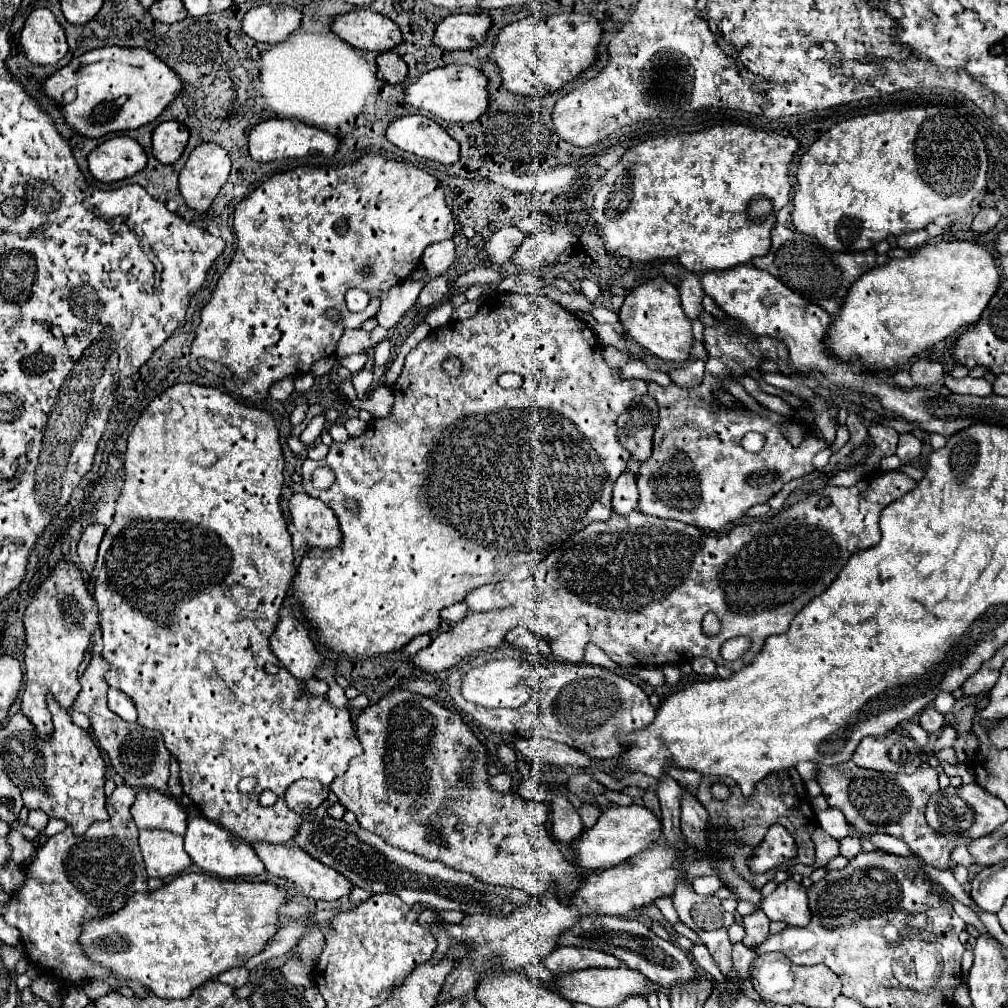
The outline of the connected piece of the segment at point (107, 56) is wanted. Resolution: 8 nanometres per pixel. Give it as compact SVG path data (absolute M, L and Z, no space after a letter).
M105 46L73 58L67 66L43 80L43 92L53 100L69 88L77 90L77 98L61 106L67 126L79 136L101 138L153 122L179 94L183 84L177 74L149 50Z

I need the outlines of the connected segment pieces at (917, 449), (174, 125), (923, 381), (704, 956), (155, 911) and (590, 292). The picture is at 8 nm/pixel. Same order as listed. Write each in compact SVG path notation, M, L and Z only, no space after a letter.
M901 434L899 438L899 446L895 452L903 462L911 462L915 456L921 454L921 440L917 440L911 434Z
M161 122L153 130L153 156L161 164L175 164L185 150L189 130L179 122Z
M923 358L915 364L911 364L909 372L911 372L911 378L913 378L915 386L923 386L923 388L931 386L931 384L937 384L945 374L941 362L935 362L935 360L929 360L929 358Z
M695 944L693 946L693 950L691 950L691 956L695 958L695 962L705 970L715 981L723 982L725 981L725 977L717 970L717 964L715 964L715 960L713 960L713 956L709 954L709 950L707 950L707 946L703 946L703 944Z
M191 872L177 876L155 892L135 892L127 904L111 916L83 922L77 944L89 960L127 982L139 982L147 992L153 992L159 998L187 998L191 990L205 980L243 966L251 956L259 954L265 942L277 932L277 910L283 904L285 892L273 884L219 880L211 874Z
M584 279L581 281L581 292L589 302L595 302L595 298L601 294L601 288L599 288L597 282Z

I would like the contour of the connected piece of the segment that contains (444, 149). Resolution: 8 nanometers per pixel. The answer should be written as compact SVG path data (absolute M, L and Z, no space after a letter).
M421 114L393 120L385 136L397 148L433 162L455 164L459 160L459 144L437 122Z

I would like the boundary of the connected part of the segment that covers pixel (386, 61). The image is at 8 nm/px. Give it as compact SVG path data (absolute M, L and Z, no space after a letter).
M383 52L377 56L377 78L385 80L387 84L403 82L407 76L407 68L401 56L395 52Z

